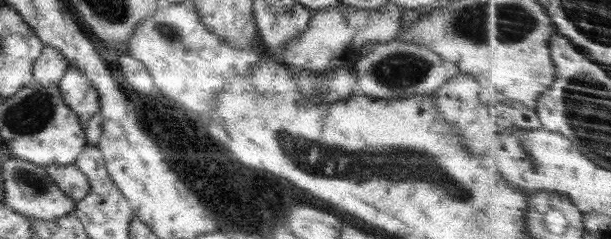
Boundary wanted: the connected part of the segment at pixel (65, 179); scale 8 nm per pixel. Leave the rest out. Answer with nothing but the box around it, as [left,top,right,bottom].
[45,163,91,201]

